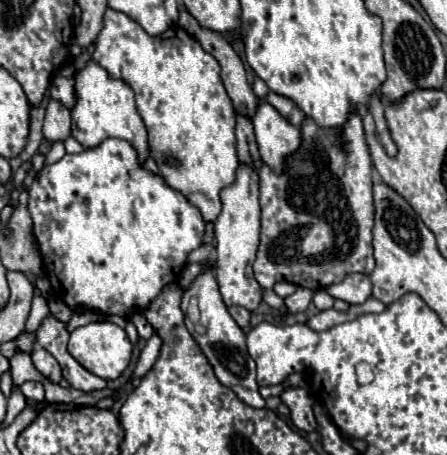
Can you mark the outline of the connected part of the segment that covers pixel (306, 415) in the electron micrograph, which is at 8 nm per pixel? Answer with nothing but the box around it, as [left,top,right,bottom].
[280,387,318,431]

